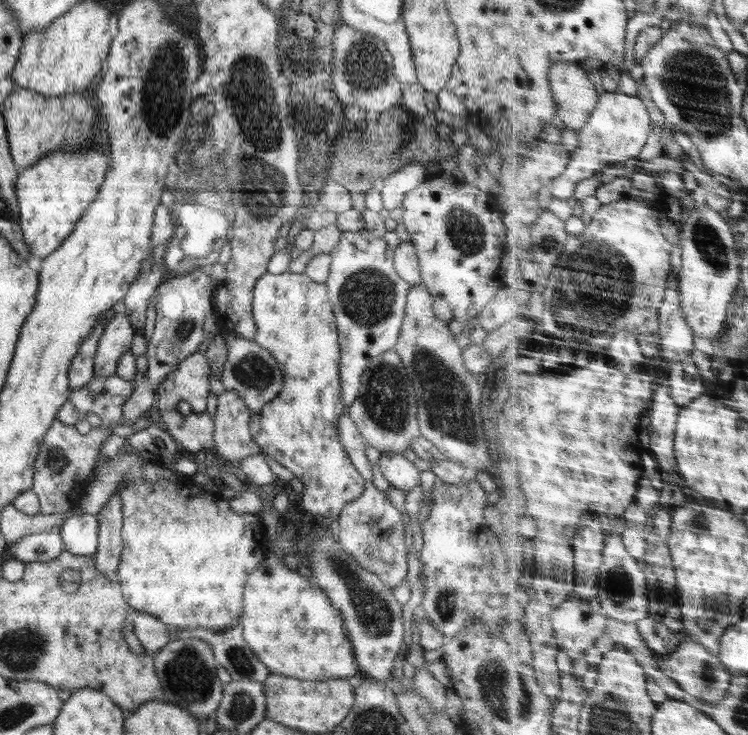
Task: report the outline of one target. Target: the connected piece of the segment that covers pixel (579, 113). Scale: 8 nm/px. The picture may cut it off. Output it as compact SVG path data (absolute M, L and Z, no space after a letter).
M570 62L554 64L550 80L559 105L557 115L570 129L581 132L598 109L601 88L590 79L588 70Z

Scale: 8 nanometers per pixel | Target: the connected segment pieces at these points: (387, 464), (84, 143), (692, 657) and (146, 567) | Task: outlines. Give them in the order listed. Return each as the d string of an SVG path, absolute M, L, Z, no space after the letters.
M392 451L380 454L378 469L389 484L403 491L406 495L414 486L421 484L420 471L414 462Z
M15 87L6 96L4 100L4 121L9 141L9 148L12 159L18 166L17 172L20 174L21 169L29 167L36 163L40 157L47 156L52 152L63 152L63 150L85 150L91 144L98 144L98 139L103 134L103 125L98 126L96 130L96 116L90 116L90 112L80 112L86 108L80 108L80 100L76 98L76 93L66 93L62 96L46 96L32 89L24 87Z
M686 642L680 652L676 650L674 654L670 654L668 658L662 660L662 668L666 674L670 674L674 680L678 680L690 694L696 694L698 698L704 700L724 700L728 696L728 689L732 682L732 674L728 672L728 668L724 668L724 662L720 660L717 654L713 654L707 646L700 642Z
M144 474L138 477L130 477L124 482L120 489L120 499L122 499L122 513L124 513L124 522L121 529L123 547L115 580L121 586L122 595L125 597L126 603L138 612L146 612L159 618L161 622L164 622L170 628L180 627L182 629L188 629L204 627L213 631L223 631L232 627L232 625L238 624L240 616L242 616L242 610L244 610L242 608L243 591L248 575L258 567L258 563L270 551L261 517L256 514L238 514L230 509L228 498L207 493L196 485L194 486L194 484L188 486L188 484L179 484L170 479L152 481L152 479L146 479Z

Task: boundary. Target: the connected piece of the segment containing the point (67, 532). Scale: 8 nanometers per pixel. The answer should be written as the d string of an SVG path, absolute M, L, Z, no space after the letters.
M72 513L59 528L64 550L80 556L92 556L98 548L98 517Z

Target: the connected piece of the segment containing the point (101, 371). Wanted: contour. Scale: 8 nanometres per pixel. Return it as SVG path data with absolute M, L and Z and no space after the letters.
M122 310L109 318L98 337L93 374L104 378L116 375L118 360L130 351L132 338L134 328Z

